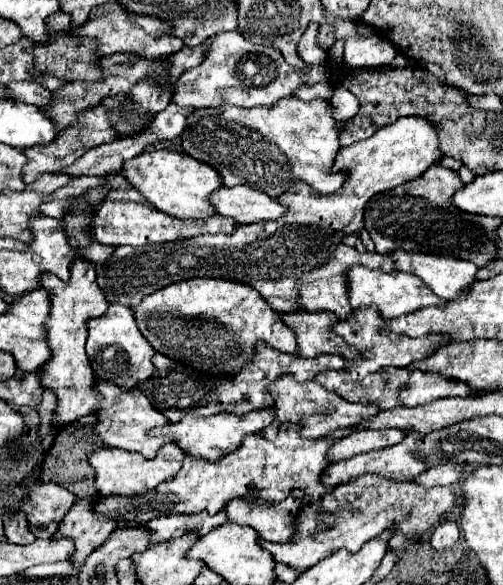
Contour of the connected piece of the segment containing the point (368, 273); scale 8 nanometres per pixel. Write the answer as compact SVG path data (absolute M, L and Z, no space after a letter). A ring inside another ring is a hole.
M354 266L350 270L348 286L350 286L350 302L352 302L354 310L356 308L376 307L380 310L380 314L388 320L412 314L412 312L422 310L426 306L436 306L436 308L446 306L446 300L436 298L436 294L432 294L432 290L428 290L428 286L424 286L424 282L420 282L420 278L416 278L412 274L404 274L404 272L386 274L382 270Z

